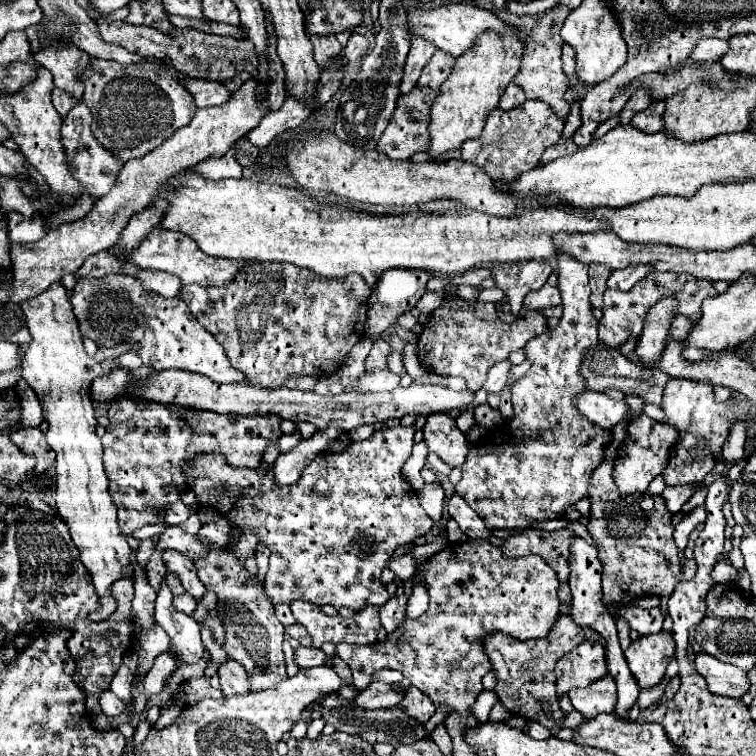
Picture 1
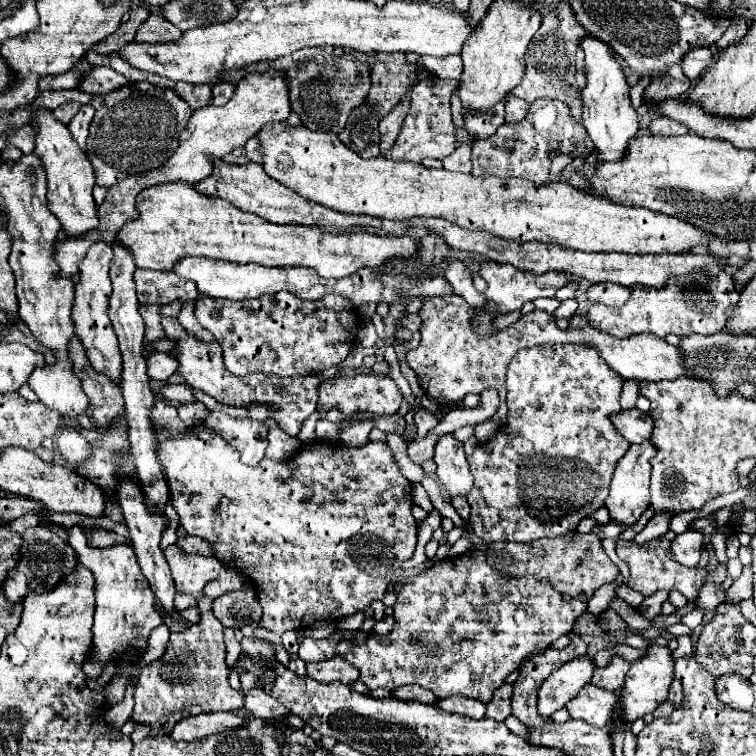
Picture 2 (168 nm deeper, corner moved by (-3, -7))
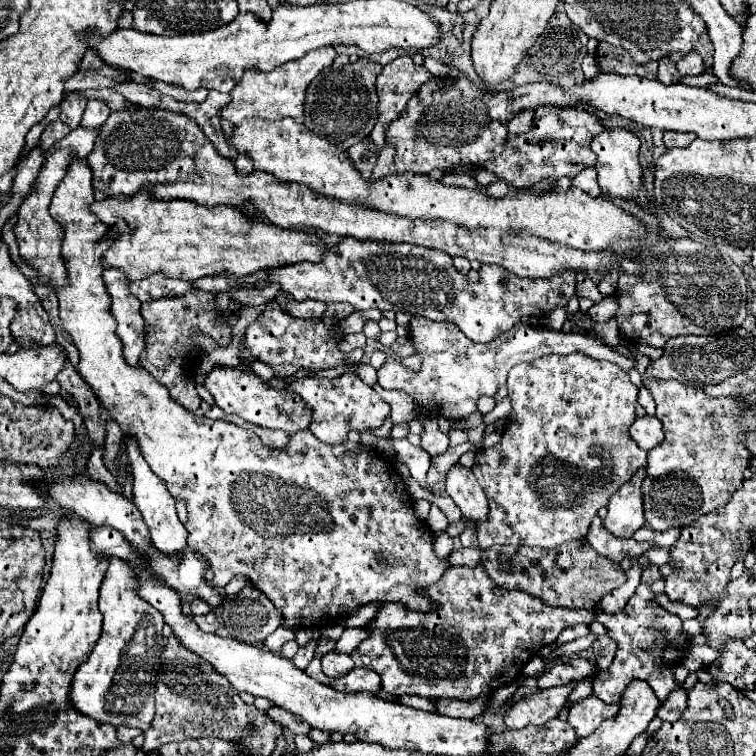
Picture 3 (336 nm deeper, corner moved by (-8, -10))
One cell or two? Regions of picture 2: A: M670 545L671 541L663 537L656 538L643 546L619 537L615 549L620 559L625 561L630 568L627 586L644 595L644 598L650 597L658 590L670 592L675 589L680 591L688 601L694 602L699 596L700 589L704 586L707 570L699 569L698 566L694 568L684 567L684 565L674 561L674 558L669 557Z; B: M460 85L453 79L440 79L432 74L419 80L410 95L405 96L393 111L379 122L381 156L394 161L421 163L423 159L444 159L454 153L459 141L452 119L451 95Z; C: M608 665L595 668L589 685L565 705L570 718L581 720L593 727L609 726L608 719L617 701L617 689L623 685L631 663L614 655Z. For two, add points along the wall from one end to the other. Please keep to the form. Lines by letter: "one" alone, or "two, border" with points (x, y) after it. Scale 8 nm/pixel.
A: one
B: two, border (410, 95), (407, 113), (401, 123), (400, 130), (394, 143), (385, 155)
C: two, border (590, 684), (608, 691), (615, 690)

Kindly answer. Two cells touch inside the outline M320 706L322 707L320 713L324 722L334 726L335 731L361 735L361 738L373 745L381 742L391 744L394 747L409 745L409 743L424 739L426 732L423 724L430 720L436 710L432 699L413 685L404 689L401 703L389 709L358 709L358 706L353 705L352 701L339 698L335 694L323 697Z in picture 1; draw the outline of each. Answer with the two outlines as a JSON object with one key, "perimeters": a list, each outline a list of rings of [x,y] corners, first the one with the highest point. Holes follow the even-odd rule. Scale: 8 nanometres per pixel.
{"perimeters":[[[[408,686],[402,693],[402,700],[398,707],[402,708],[408,718],[425,724],[435,714],[436,706],[432,699],[425,692],[416,688],[416,686]]],[[[335,694],[323,697],[320,706],[324,722],[334,726],[335,731],[361,735],[361,738],[373,745],[380,742],[394,747],[409,745],[409,743],[424,739],[426,735],[423,724],[414,721],[413,718],[408,718],[404,710],[398,706],[389,709],[362,710],[353,705],[352,701],[339,698]]]]}

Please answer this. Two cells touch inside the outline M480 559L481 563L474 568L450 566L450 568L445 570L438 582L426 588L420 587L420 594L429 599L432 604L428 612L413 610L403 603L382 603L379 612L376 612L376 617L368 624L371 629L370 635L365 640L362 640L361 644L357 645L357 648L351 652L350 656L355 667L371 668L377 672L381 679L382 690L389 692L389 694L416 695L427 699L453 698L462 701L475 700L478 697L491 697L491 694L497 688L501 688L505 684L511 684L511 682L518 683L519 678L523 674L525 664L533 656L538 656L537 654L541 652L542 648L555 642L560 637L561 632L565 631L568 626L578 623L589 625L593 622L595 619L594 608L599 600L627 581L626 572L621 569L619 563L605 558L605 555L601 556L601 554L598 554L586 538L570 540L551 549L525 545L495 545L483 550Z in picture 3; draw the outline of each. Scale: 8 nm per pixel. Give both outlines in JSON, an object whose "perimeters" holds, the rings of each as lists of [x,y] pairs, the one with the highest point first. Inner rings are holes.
{"perimeters":[[[[586,538],[564,542],[556,548],[495,545],[483,550],[480,562],[500,589],[527,592],[554,607],[594,611],[599,600],[627,581],[619,563],[598,554]]],[[[482,563],[477,564],[474,568],[468,566],[450,566],[447,568],[441,576],[440,580],[426,588],[420,587],[420,594],[430,600],[432,604],[428,612],[421,612],[413,610],[407,607],[403,603],[382,603],[379,612],[376,612],[374,620],[370,621],[371,633],[365,640],[362,640],[361,644],[357,645],[357,648],[351,652],[351,658],[355,664],[355,667],[371,668],[381,679],[382,690],[394,695],[416,695],[427,699],[432,698],[453,698],[455,700],[469,701],[475,700],[478,697],[491,697],[491,694],[505,686],[505,684],[511,684],[511,682],[518,683],[519,678],[523,674],[523,668],[525,664],[533,658],[538,656],[542,648],[549,646],[549,644],[555,642],[560,637],[561,632],[565,631],[568,626],[583,623],[589,625],[594,621],[594,611],[582,609],[582,608],[567,608],[567,607],[554,607],[546,604],[545,601],[537,599],[535,596],[527,594],[527,592],[518,590],[500,589],[500,587],[494,585],[494,582],[487,574]]]]}

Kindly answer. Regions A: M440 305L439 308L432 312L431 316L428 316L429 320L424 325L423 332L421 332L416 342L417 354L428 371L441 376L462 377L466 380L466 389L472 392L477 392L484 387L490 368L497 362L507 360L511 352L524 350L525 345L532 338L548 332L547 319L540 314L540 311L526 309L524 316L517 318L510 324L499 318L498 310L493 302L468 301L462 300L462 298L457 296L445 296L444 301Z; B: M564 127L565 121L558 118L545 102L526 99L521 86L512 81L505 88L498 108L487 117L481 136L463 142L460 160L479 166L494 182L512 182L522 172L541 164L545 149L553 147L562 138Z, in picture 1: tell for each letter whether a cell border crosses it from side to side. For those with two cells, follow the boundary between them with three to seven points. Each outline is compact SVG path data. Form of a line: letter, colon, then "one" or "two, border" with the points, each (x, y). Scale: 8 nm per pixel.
A: one
B: two, border (525, 98), (519, 105), (511, 109), (501, 109), (498, 107)

